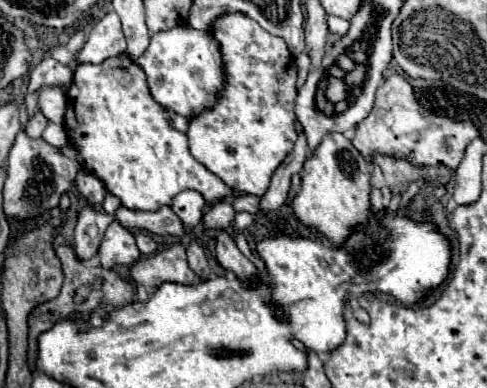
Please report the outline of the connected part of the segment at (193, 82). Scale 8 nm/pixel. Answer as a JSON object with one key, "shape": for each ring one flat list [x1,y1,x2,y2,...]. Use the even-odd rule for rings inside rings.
{"shape":[[179,25,173,27,169,31,159,31,151,37,151,45,145,49,145,53,137,59,137,63,141,65,141,69,147,73,147,81,149,81,149,89,151,95,157,103,161,103,163,107,173,109,177,115,197,115,205,109,209,109,217,95,223,89,223,59,219,53,219,45,213,39,211,33,207,31,197,31,189,25]]}

